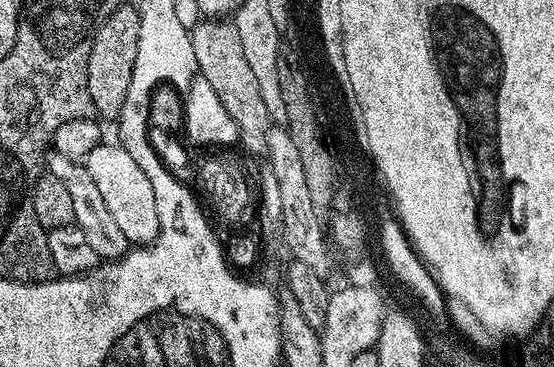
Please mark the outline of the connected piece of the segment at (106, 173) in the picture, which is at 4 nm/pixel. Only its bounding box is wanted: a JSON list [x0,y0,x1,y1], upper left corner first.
[84,144,160,247]

